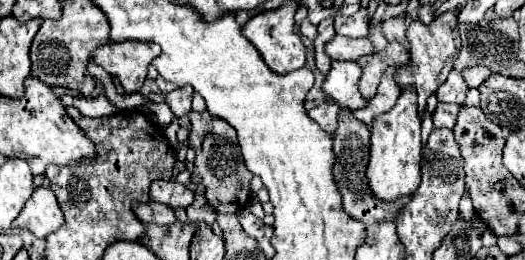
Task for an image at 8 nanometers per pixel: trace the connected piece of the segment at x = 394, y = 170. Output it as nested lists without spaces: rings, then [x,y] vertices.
[[[404,87],[396,105],[374,119],[370,127],[370,161],[368,161],[368,183],[376,197],[396,199],[402,195],[412,195],[420,185],[420,159],[422,159],[422,141],[420,141],[420,115],[416,105],[416,93],[410,87]]]

